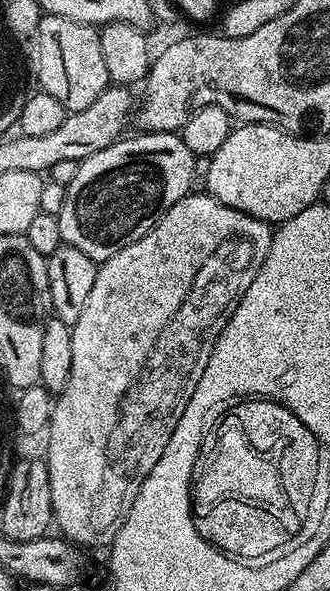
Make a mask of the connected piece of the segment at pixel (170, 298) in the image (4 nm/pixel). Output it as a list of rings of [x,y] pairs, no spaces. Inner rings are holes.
[[[188,193],[174,208],[170,208],[156,221],[154,228],[146,232],[134,244],[126,244],[114,256],[99,263],[94,276],[94,289],[86,299],[86,308],[82,308],[82,316],[78,316],[72,328],[72,359],[70,360],[70,380],[60,390],[52,407],[52,419],[48,422],[46,439],[48,438],[48,456],[46,463],[49,470],[50,500],[52,501],[52,517],[55,529],[63,537],[77,547],[104,546],[111,547],[120,523],[130,512],[130,504],[134,504],[134,496],[138,496],[138,488],[142,488],[142,480],[150,476],[150,468],[158,464],[166,444],[174,433],[178,420],[182,420],[182,412],[186,412],[186,404],[190,404],[190,396],[194,396],[194,388],[198,388],[198,380],[202,380],[202,372],[206,372],[206,364],[214,352],[214,344],[218,336],[226,328],[230,316],[238,308],[246,288],[258,276],[262,264],[266,260],[266,252],[270,252],[270,244],[274,230],[269,223],[258,220],[246,212],[238,212],[226,204],[222,204],[211,194]]]

